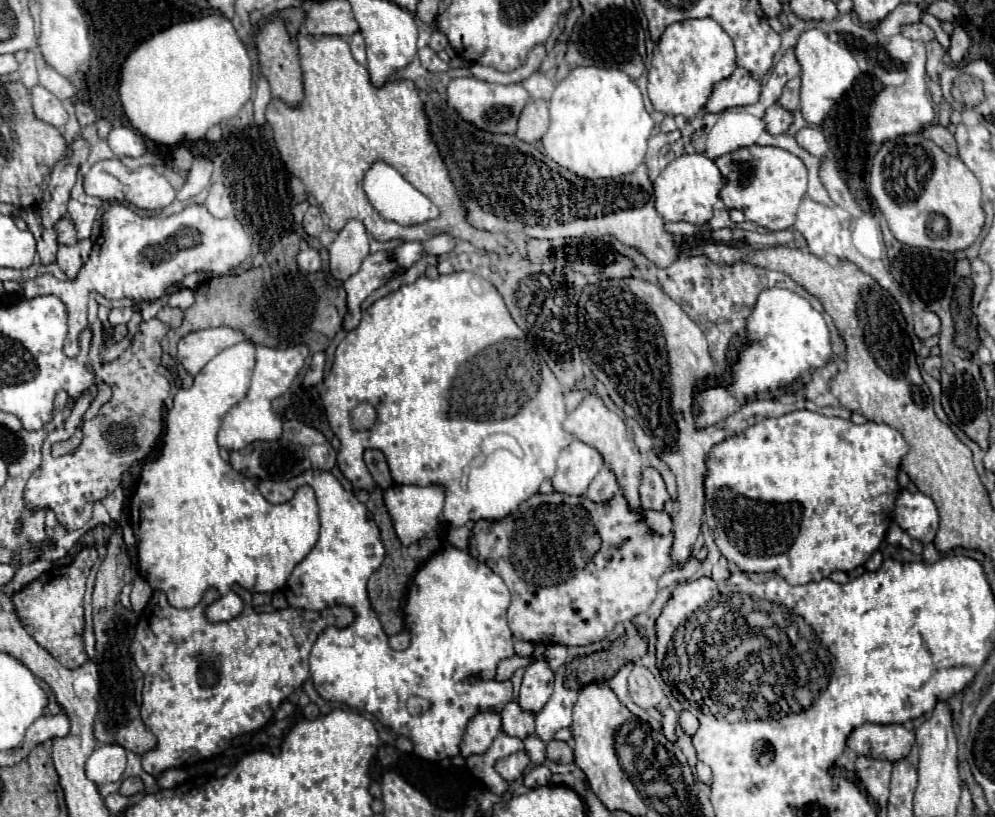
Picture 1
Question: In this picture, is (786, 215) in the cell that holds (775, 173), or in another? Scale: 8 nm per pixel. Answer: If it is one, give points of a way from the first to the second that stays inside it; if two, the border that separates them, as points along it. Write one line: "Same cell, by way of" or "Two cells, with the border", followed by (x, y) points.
Same cell, by way of (783, 194)

